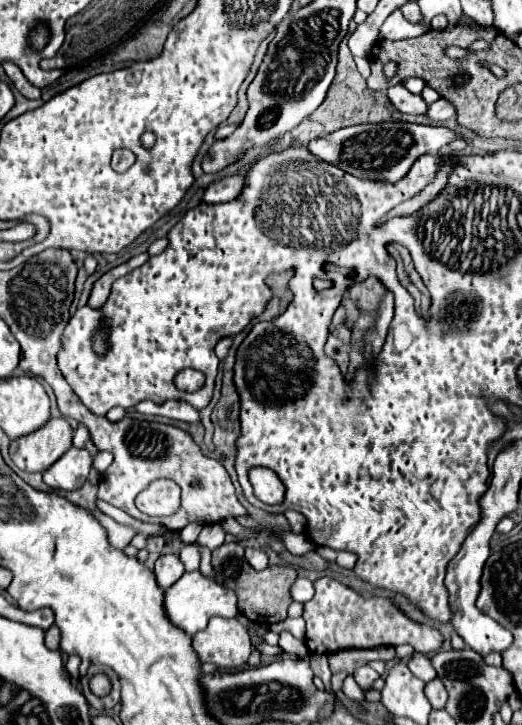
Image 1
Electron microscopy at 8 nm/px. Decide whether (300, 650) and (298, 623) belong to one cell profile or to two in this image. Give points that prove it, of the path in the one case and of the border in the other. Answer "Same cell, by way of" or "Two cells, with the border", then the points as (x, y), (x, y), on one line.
Two cells, with the border (279, 633), (282, 633), (284, 630), (287, 630), (288, 632), (291, 632), (298, 640), (305, 641)

